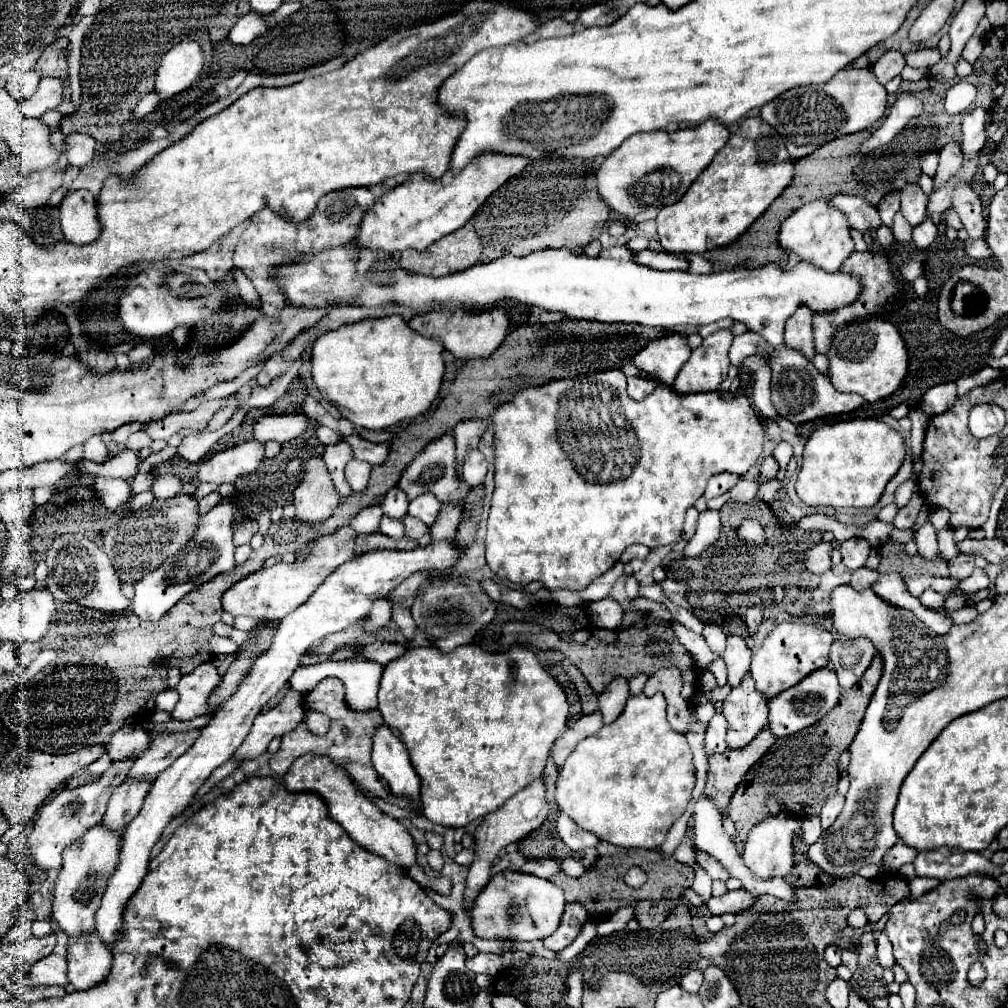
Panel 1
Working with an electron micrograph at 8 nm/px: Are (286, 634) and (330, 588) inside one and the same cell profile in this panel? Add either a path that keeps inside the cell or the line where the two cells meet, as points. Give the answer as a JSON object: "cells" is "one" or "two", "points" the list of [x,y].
{"cells":"one","points":[[312,614]]}

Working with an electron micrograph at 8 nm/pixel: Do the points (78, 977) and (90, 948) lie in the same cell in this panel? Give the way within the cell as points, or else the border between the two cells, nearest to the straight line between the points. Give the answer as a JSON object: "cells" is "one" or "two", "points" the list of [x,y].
{"cells":"one","points":[[91,966]]}

